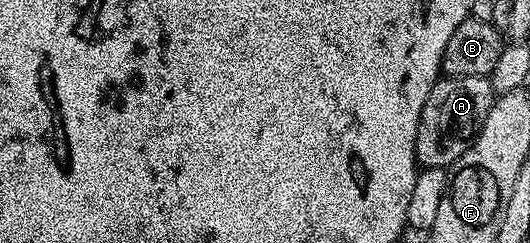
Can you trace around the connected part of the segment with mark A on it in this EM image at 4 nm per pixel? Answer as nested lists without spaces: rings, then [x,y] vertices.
[[[487,75],[478,77],[441,77],[430,89],[426,105],[422,105],[422,117],[416,134],[416,162],[421,168],[451,168],[466,153],[473,139],[490,113],[494,92],[492,80]]]

